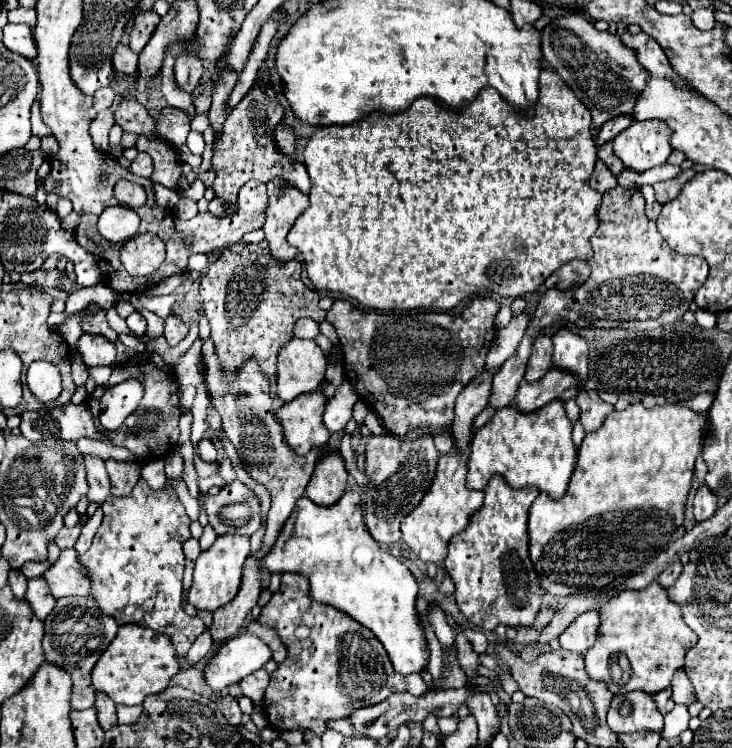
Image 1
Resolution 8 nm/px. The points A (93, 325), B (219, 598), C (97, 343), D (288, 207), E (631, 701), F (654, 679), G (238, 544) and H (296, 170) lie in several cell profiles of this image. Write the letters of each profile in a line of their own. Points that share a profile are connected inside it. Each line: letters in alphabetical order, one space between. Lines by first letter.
A
B G
C
D
E
F
H

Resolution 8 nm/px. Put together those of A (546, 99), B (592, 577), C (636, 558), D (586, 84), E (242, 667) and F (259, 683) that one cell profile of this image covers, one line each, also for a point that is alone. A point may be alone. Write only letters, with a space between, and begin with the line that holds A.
A
B C
D
E
F

